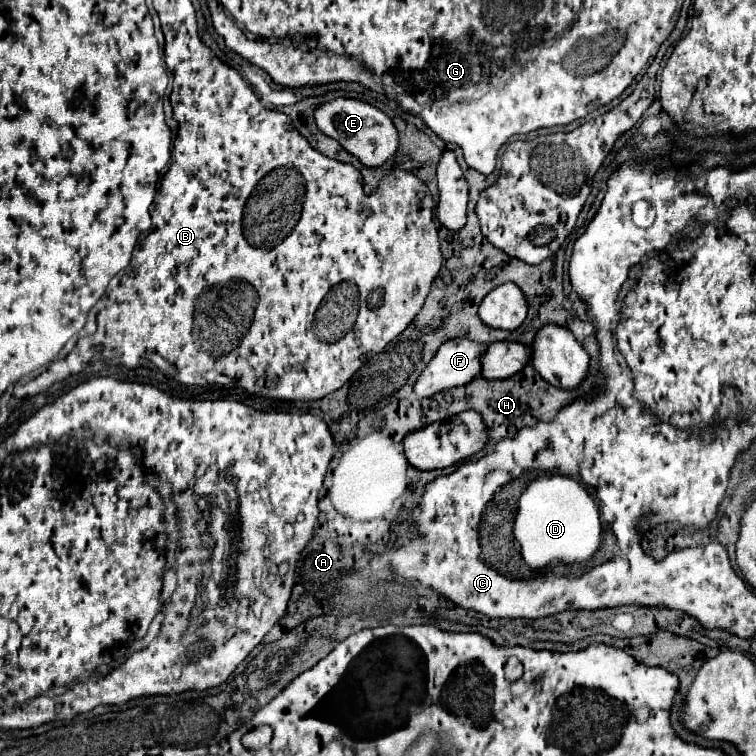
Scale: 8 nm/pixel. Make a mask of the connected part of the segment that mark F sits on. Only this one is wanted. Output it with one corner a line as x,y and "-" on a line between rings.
467,338
447,340
429,366
421,372
415,394
429,398
437,392
465,386
481,374
481,358
487,352
487,344
471,342

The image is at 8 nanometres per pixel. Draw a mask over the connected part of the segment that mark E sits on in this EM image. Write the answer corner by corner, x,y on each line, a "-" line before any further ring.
337,98
315,110
315,120
321,132
335,138
349,154
359,158
367,168
379,168
395,156
399,148
399,132
393,120
379,108
353,98

